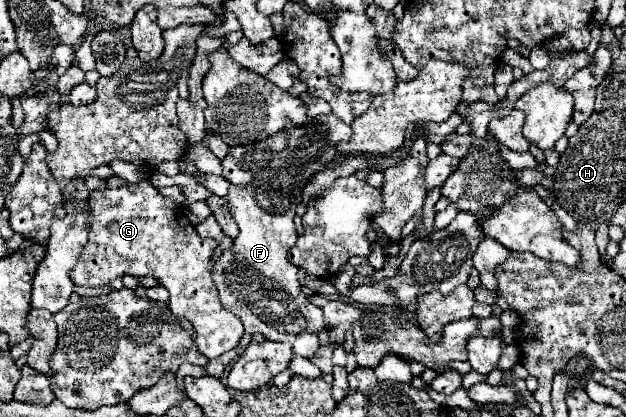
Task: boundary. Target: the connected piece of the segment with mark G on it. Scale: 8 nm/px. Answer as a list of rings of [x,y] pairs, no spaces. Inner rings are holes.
[[[118,176],[110,178],[110,188],[104,192],[92,192],[92,200],[96,206],[92,210],[92,230],[90,240],[84,246],[76,266],[70,270],[70,279],[74,286],[106,286],[112,278],[122,278],[126,274],[140,276],[154,276],[160,285],[169,292],[168,307],[176,316],[184,316],[194,324],[196,330],[196,346],[206,358],[218,358],[220,354],[236,348],[240,338],[244,336],[244,328],[240,326],[240,318],[230,310],[224,310],[216,284],[212,280],[212,250],[214,244],[210,238],[200,238],[194,226],[188,222],[186,210],[172,202],[172,198],[162,196],[150,180],[142,180],[138,184],[130,184]],[[184,246],[188,246],[188,264],[184,262]]]

